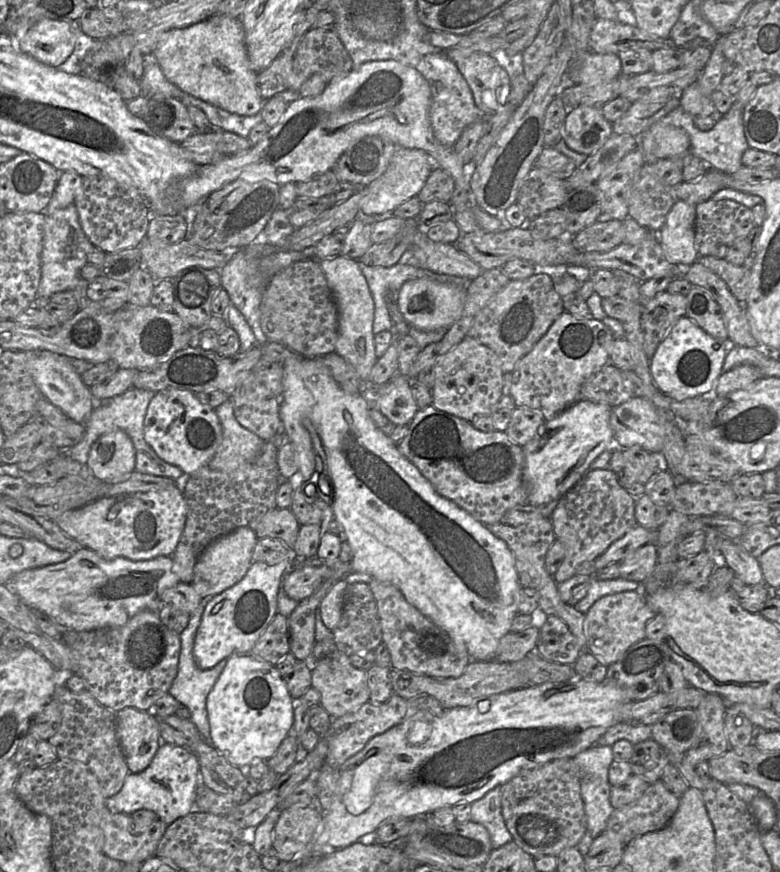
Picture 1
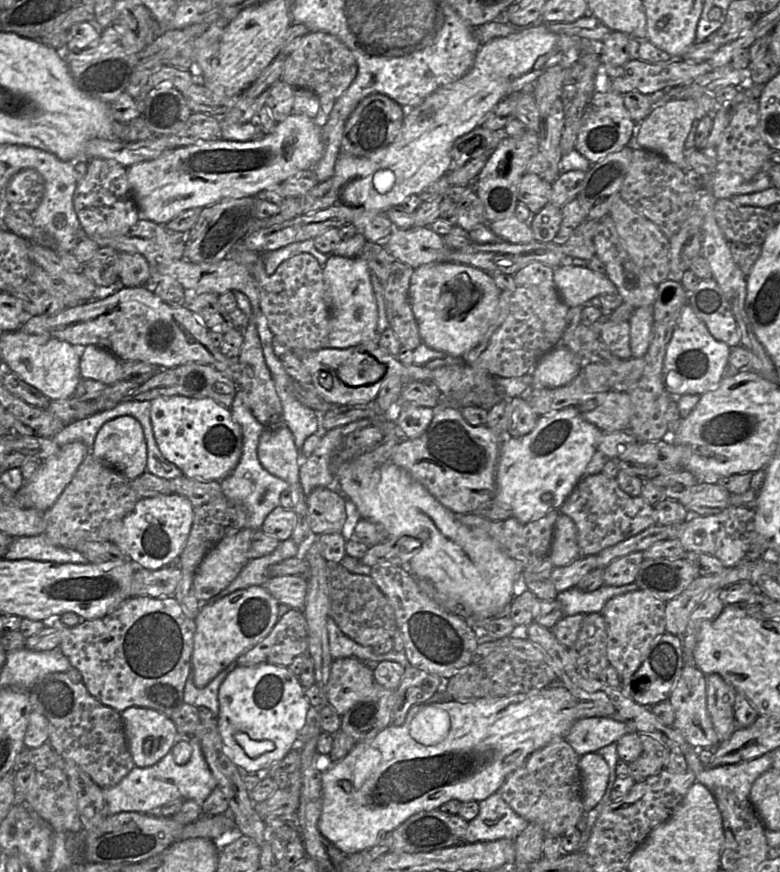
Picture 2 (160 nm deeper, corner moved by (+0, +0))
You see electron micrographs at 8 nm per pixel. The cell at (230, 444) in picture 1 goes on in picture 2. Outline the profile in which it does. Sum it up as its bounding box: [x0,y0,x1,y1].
[219,388,290,530]

